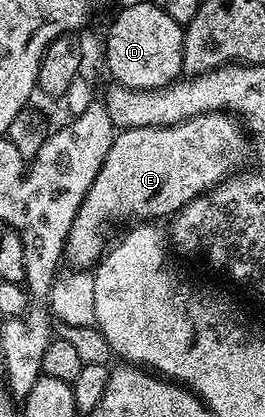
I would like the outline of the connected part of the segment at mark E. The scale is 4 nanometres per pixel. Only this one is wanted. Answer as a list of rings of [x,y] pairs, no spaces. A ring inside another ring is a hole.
[[[222,112],[186,117],[177,125],[155,125],[119,130],[112,138],[110,151],[106,151],[106,159],[82,207],[76,212],[76,218],[70,227],[70,235],[64,242],[63,256],[72,264],[69,266],[80,271],[88,271],[99,262],[106,249],[104,228],[107,227],[108,220],[152,223],[157,220],[155,217],[168,219],[183,205],[190,203],[195,197],[201,197],[202,194],[220,184],[233,172],[232,160],[236,157],[236,125],[238,129],[235,116]]]

